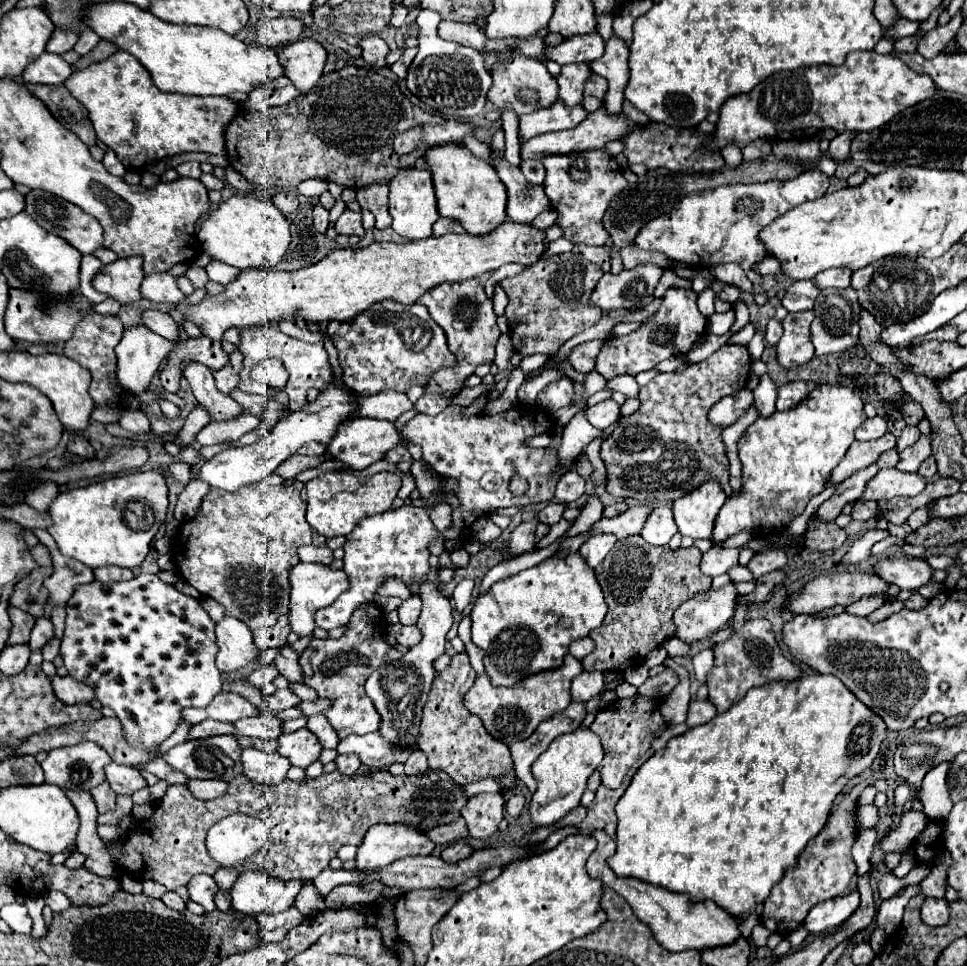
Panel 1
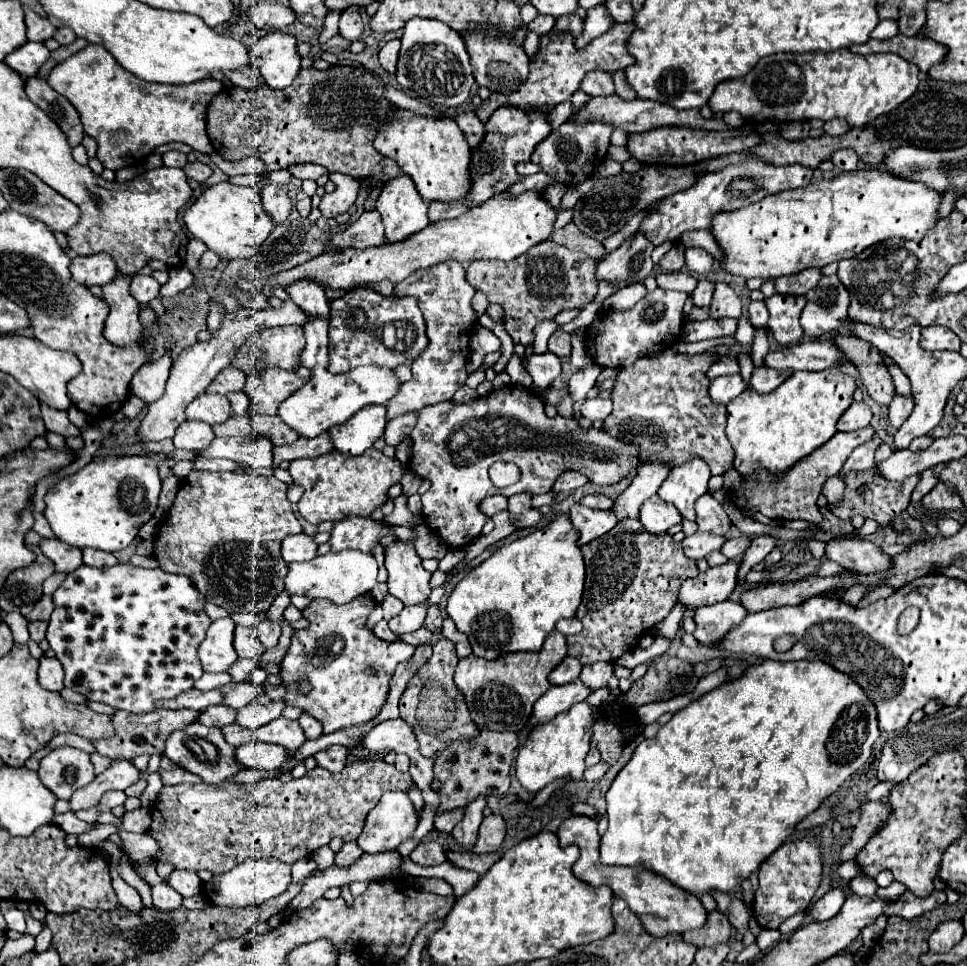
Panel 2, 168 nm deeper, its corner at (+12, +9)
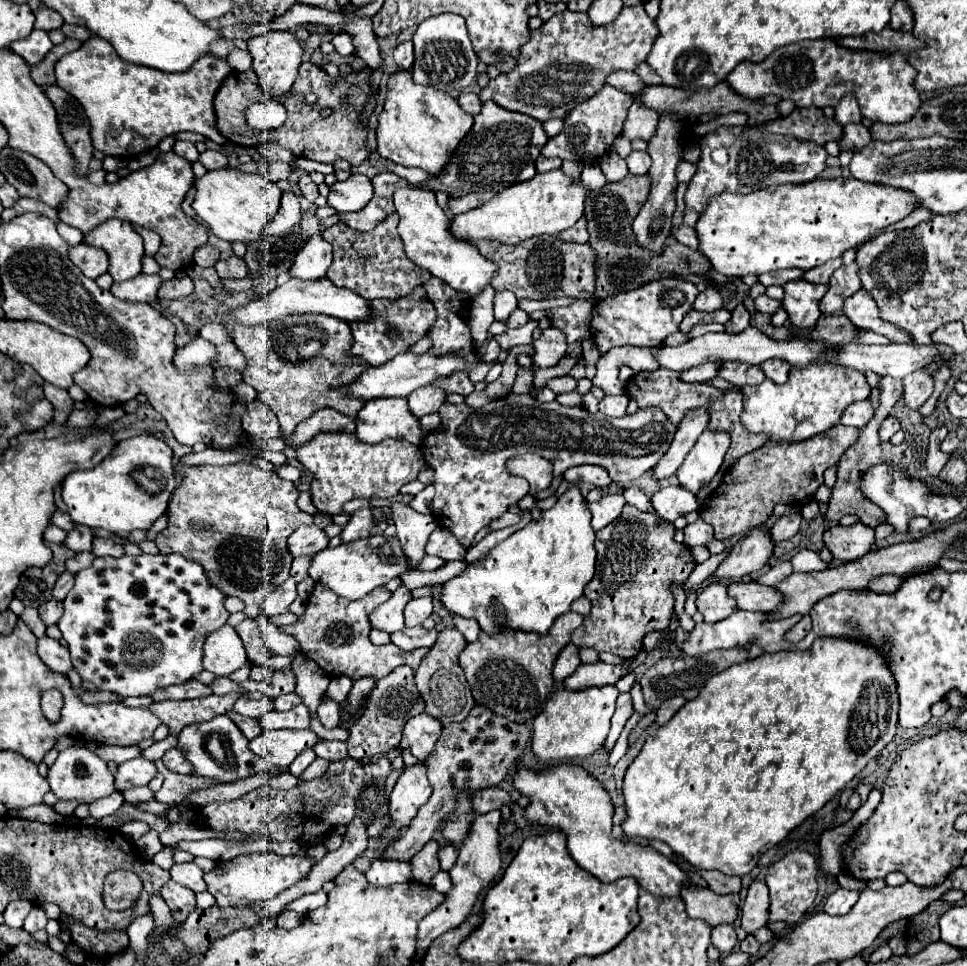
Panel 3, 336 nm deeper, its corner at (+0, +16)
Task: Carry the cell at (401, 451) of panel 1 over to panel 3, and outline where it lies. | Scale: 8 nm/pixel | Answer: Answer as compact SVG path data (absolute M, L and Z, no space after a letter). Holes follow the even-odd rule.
M423 386L415 392L411 392L411 396L407 396L411 414L415 418L423 418L425 414L437 412L439 406L443 404L443 400L445 400L445 392L439 388L433 388L433 386Z

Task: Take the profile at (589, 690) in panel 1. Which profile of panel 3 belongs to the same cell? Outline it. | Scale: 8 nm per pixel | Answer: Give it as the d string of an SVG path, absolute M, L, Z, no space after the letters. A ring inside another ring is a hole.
M567 644L567 648L563 648L563 652L559 654L559 660L555 662L555 668L553 668L555 680L563 682L567 676L571 676L577 670L579 664L581 664L579 648L575 644Z

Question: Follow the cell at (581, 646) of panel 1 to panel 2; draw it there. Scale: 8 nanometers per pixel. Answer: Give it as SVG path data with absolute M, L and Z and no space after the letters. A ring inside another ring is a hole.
M573 617L573 619L559 619L555 629L561 631L563 635L575 635L581 629L581 623L579 623L577 617Z

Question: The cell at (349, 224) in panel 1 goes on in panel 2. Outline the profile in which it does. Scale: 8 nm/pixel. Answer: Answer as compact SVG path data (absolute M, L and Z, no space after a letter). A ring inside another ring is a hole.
M331 173L331 181L337 185L333 193L325 193L319 203L319 211L323 217L337 217L339 213L345 213L357 199L359 193L359 181L343 175L343 173Z

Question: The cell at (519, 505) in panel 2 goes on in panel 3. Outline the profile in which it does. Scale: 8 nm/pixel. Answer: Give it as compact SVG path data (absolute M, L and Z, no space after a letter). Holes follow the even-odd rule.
M523 454L523 456L513 456L511 460L507 460L507 470L515 476L520 476L529 480L531 490L529 494L535 496L537 492L549 488L551 480L553 480L553 468L551 462L547 462L541 456L535 454Z

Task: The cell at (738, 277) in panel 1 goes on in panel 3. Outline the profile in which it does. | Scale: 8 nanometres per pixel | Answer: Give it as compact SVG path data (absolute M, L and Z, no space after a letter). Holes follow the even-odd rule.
M681 224L677 230L673 230L673 234L681 244L685 244L689 248L697 248L697 244L699 244L699 238L695 238L695 230L685 224Z

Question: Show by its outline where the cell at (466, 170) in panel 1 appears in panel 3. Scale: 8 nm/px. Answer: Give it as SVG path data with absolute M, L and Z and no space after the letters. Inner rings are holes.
M407 70L391 74L387 86L387 100L377 126L377 152L401 166L417 166L431 174L443 172L447 160L451 160L455 148L459 148L463 136L471 130L473 116L463 112L457 100L445 92L415 84Z

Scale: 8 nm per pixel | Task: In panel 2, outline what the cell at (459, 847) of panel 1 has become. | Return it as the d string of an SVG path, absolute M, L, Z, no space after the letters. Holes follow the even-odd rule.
M425 839L421 841L413 851L411 851L411 861L417 863L417 865L439 865L439 863L445 863L447 857L445 857L445 851L443 847L437 843L437 841L431 841L431 839Z

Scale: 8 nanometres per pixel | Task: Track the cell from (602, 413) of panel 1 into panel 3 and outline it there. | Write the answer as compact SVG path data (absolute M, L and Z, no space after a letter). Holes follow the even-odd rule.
M625 394L605 396L605 398L599 402L599 412L603 412L605 416L625 416L627 402L629 402L629 398L627 398Z

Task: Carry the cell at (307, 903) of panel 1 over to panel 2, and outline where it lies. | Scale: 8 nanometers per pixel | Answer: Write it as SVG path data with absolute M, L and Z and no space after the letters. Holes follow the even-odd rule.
M305 857L305 859L295 861L293 863L293 881L307 879L315 869L317 869L317 863L313 861L313 857Z

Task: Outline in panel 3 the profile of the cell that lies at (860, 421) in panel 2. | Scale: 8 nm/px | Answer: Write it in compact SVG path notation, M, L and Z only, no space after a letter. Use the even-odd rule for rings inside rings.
M869 400L855 402L855 404L851 404L851 406L843 412L841 424L845 424L845 426L855 426L855 428L863 428L863 426L871 420L873 412L875 412L875 410L873 410L873 406L871 406Z

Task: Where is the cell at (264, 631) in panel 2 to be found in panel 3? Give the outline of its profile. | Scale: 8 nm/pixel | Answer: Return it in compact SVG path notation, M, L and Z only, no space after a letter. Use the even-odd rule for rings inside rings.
M287 578L279 588L275 588L267 600L263 602L263 614L273 620L279 614L289 612L289 604L295 600L297 596L297 582L295 578Z

